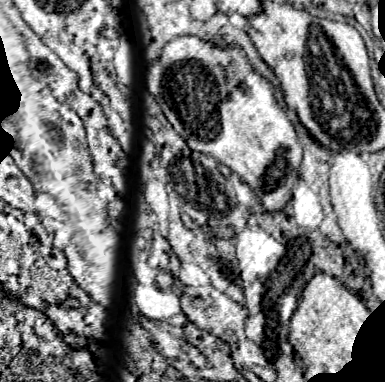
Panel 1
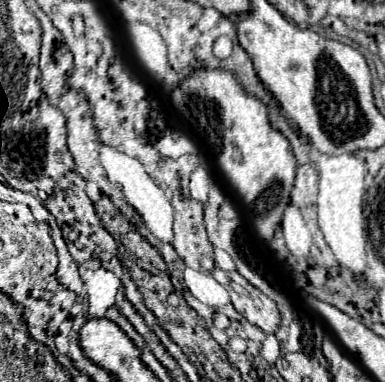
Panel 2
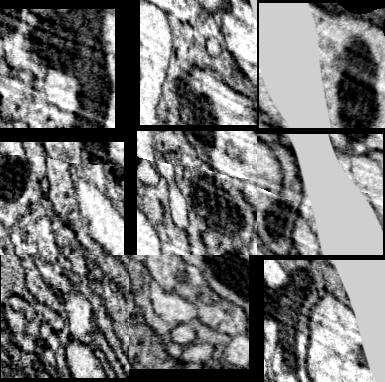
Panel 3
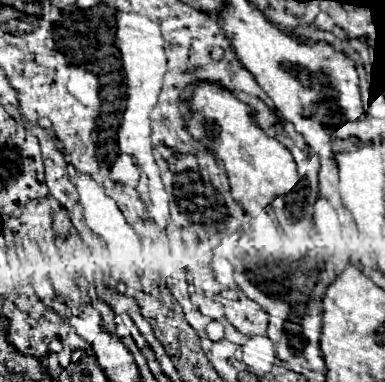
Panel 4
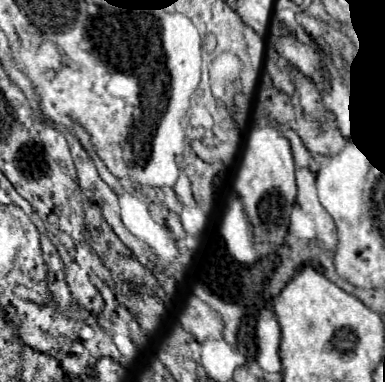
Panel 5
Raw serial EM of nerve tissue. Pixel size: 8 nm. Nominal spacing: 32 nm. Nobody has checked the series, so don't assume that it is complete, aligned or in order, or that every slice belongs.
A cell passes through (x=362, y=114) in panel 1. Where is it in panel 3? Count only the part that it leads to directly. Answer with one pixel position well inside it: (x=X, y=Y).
(x=349, y=68)

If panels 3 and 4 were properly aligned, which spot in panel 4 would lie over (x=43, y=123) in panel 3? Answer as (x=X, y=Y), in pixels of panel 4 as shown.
(x=67, y=120)

